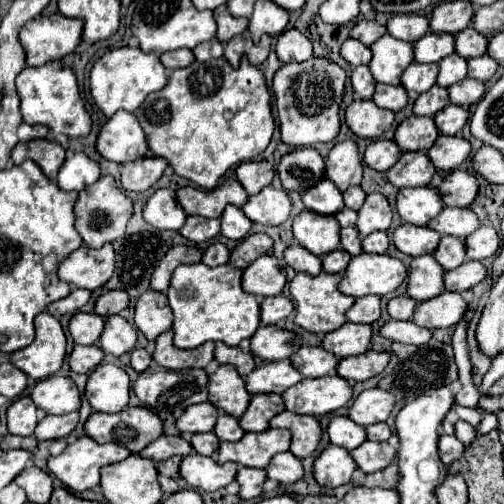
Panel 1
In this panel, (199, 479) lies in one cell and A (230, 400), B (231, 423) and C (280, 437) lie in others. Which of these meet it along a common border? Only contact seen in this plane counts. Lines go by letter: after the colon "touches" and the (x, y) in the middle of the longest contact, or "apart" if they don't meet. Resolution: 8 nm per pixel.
A: apart
B: apart
C: touches (225, 462)

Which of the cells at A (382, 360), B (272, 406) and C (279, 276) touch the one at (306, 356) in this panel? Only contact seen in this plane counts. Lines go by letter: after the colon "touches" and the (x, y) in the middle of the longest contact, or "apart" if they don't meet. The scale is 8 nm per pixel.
A: touches (337, 366)
B: apart
C: apart

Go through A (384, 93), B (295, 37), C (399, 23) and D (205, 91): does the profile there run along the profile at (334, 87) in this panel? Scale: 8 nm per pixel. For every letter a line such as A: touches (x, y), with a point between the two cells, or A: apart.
A: apart
B: touches (297, 61)
C: apart
D: touches (272, 94)

